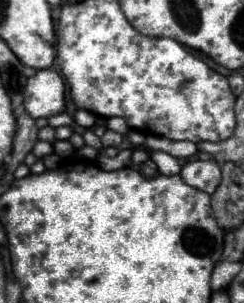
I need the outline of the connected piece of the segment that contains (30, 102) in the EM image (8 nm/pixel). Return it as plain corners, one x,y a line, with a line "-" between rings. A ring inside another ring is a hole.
52,69
36,71
24,87
24,107
30,117
52,117
64,111
64,81

